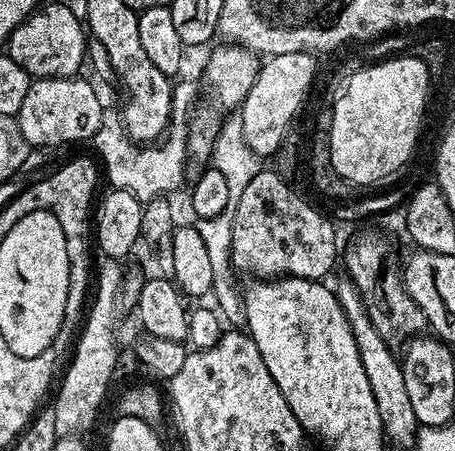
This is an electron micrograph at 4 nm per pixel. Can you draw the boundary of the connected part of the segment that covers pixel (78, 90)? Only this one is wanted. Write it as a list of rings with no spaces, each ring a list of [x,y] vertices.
[[[48,76],[38,78],[31,83],[28,94],[24,94],[24,106],[20,106],[17,114],[17,122],[20,126],[20,134],[35,149],[54,148],[57,144],[78,144],[81,140],[89,141],[100,126],[104,102],[98,97],[98,92],[78,76]]]

